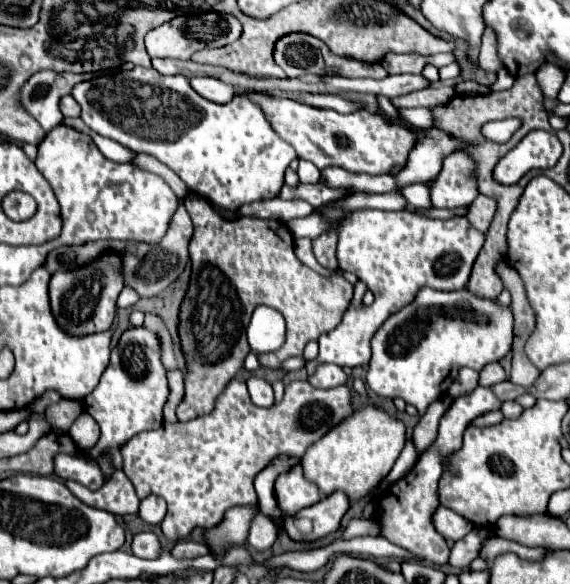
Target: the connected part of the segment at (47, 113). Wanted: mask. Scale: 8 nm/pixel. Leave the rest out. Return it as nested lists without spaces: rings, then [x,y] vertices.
[[[41,70],[33,74],[21,88],[21,104],[43,126],[43,130],[49,132],[55,126],[63,124],[63,114],[59,112],[59,100],[65,94],[71,94],[77,82],[93,80],[101,75],[102,71],[75,74]]]

